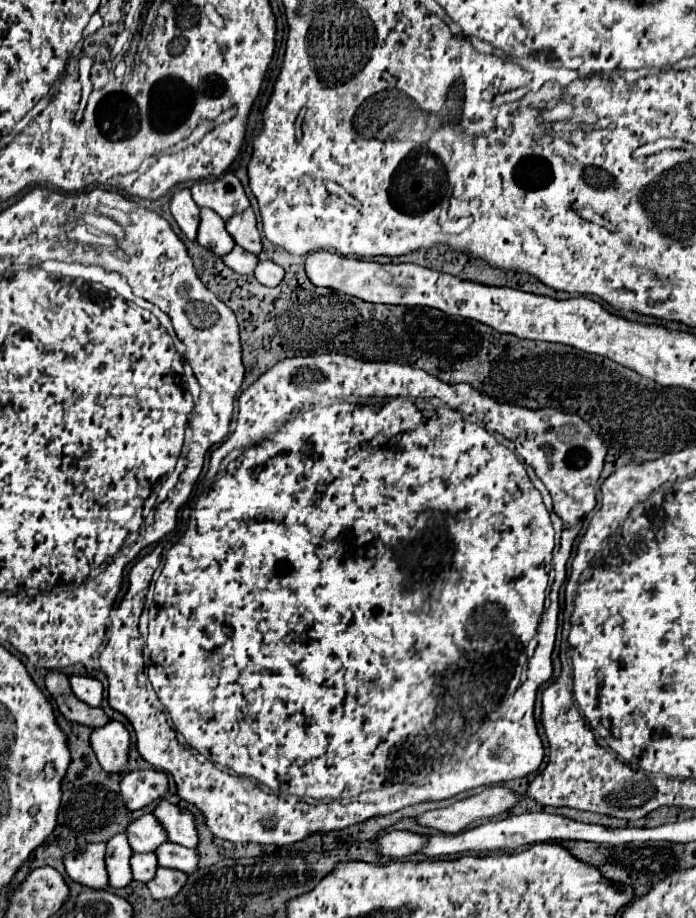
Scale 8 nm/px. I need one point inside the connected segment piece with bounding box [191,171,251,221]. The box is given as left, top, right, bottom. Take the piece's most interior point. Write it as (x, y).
(226, 196)

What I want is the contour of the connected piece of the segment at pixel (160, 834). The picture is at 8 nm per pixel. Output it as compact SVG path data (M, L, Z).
M143 815L141 819L133 821L133 825L129 825L127 829L127 835L135 853L157 851L159 845L169 841L165 827L155 815Z

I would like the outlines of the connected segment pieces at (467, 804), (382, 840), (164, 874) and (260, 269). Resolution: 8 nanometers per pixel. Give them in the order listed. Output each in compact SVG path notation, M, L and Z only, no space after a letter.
M489 786L477 795L471 795L447 809L427 811L417 817L421 825L441 829L445 833L459 833L477 819L487 819L501 815L512 808L519 797L510 789L501 786Z
M389 831L379 837L379 851L387 857L409 857L411 853L425 847L429 835L413 833L413 831Z
M159 867L157 869L157 875L153 881L147 883L151 895L155 899L171 899L175 897L183 885L187 883L187 875L177 871L177 869L165 869L165 867Z
M261 261L255 269L255 277L267 287L277 287L285 277L285 269L273 261Z

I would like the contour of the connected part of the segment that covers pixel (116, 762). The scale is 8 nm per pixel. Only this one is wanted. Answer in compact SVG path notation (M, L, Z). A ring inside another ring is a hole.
M109 721L105 727L93 729L91 745L99 759L99 765L107 773L121 773L127 767L131 737L123 723Z

